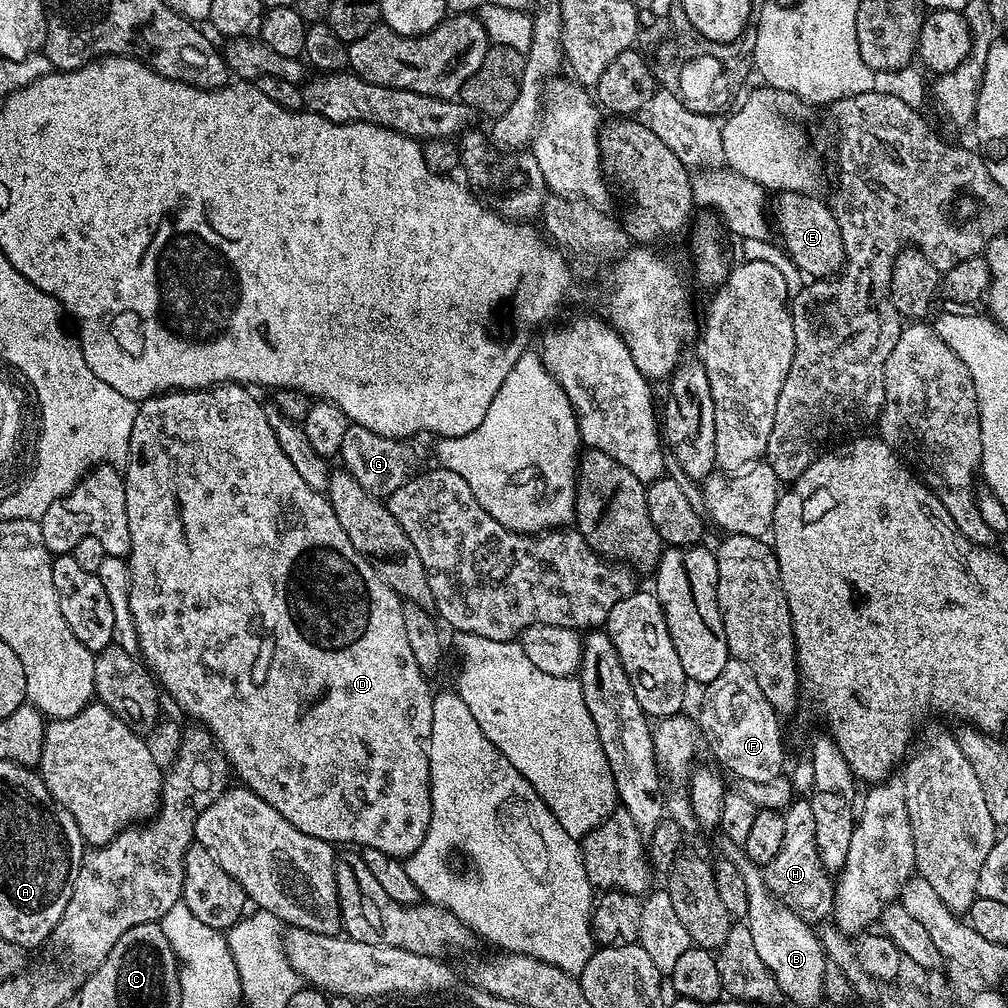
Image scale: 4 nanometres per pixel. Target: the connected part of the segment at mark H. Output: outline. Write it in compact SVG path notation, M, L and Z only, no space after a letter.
M793 799L787 808L783 809L785 836L782 847L774 862L763 865L766 886L798 918L809 922L824 922L832 916L832 904L836 901L836 890L833 877L822 866L818 858L818 846L814 838L814 810L811 799Z

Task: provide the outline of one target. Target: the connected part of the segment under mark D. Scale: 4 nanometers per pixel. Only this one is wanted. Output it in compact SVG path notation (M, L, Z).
M229 382L227 384L214 384L210 388L190 388L187 390L173 390L162 392L159 396L152 396L143 401L136 409L134 418L134 430L130 430L130 446L128 458L122 468L124 485L126 486L126 518L130 522L130 550L127 554L129 578L131 580L129 602L130 612L133 615L134 626L137 627L138 642L140 643L139 655L143 663L150 669L153 677L158 681L159 687L165 693L172 695L172 700L188 716L193 716L193 721L199 722L207 728L219 744L220 749L226 754L231 771L241 776L243 787L249 788L258 798L262 798L286 822L290 822L302 834L310 834L310 838L324 840L333 846L359 846L360 848L373 848L382 850L386 854L397 858L407 858L422 846L422 838L426 838L426 830L430 826L432 817L432 803L430 802L430 762L428 761L428 739L434 722L434 710L432 709L433 689L428 689L429 677L420 669L418 662L414 662L414 650L410 650L410 642L406 639L406 629L402 622L402 610L404 604L399 596L393 592L386 582L370 566L370 562L350 542L346 530L342 530L342 522L338 522L338 514L334 514L332 504L327 495L322 492L310 490L305 480L294 470L290 458L282 454L282 446L278 446L278 438L274 438L274 430L270 430L270 422L264 413L265 405L259 404L251 396L249 389L243 384Z

